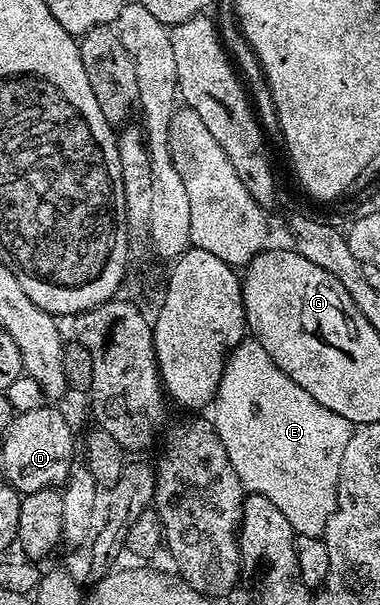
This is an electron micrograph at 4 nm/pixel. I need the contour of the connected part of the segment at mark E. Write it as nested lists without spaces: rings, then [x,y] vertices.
[[[248,337],[237,343],[228,352],[228,357],[224,361],[224,369],[220,372],[220,384],[216,390],[216,398],[210,404],[211,411],[210,422],[216,428],[218,437],[230,457],[232,467],[238,473],[238,477],[245,488],[251,494],[266,497],[274,505],[278,505],[278,509],[282,509],[282,513],[286,513],[286,521],[290,521],[292,530],[296,532],[297,536],[323,536],[328,524],[328,518],[332,516],[332,510],[336,508],[336,482],[338,481],[340,466],[342,465],[342,453],[346,453],[346,441],[350,441],[354,424],[346,421],[346,417],[338,417],[338,413],[330,413],[330,409],[326,409],[326,405],[318,405],[318,401],[314,401],[314,397],[310,397],[310,393],[306,393],[306,389],[294,385],[294,381],[290,381],[290,377],[286,377],[286,373],[282,373],[282,369],[278,369],[278,365],[274,365],[270,353],[266,353],[266,349],[262,349],[260,343]]]

